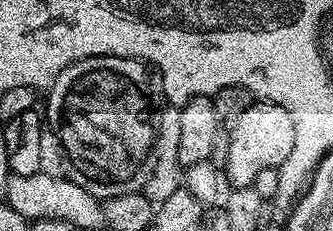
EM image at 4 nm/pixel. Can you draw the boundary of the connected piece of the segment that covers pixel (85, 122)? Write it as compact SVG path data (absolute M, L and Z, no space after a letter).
M97 56L96 58L86 58L80 62L72 62L57 76L57 80L52 84L47 98L47 114L45 110L45 122L53 133L59 137L59 146L63 149L63 154L67 157L66 177L72 182L81 184L85 192L89 192L95 198L106 200L113 196L125 196L126 194L140 193L146 187L149 176L153 169L153 151L157 145L157 126L151 123L151 82L147 79L148 67L140 62L138 58L115 58L114 56Z

